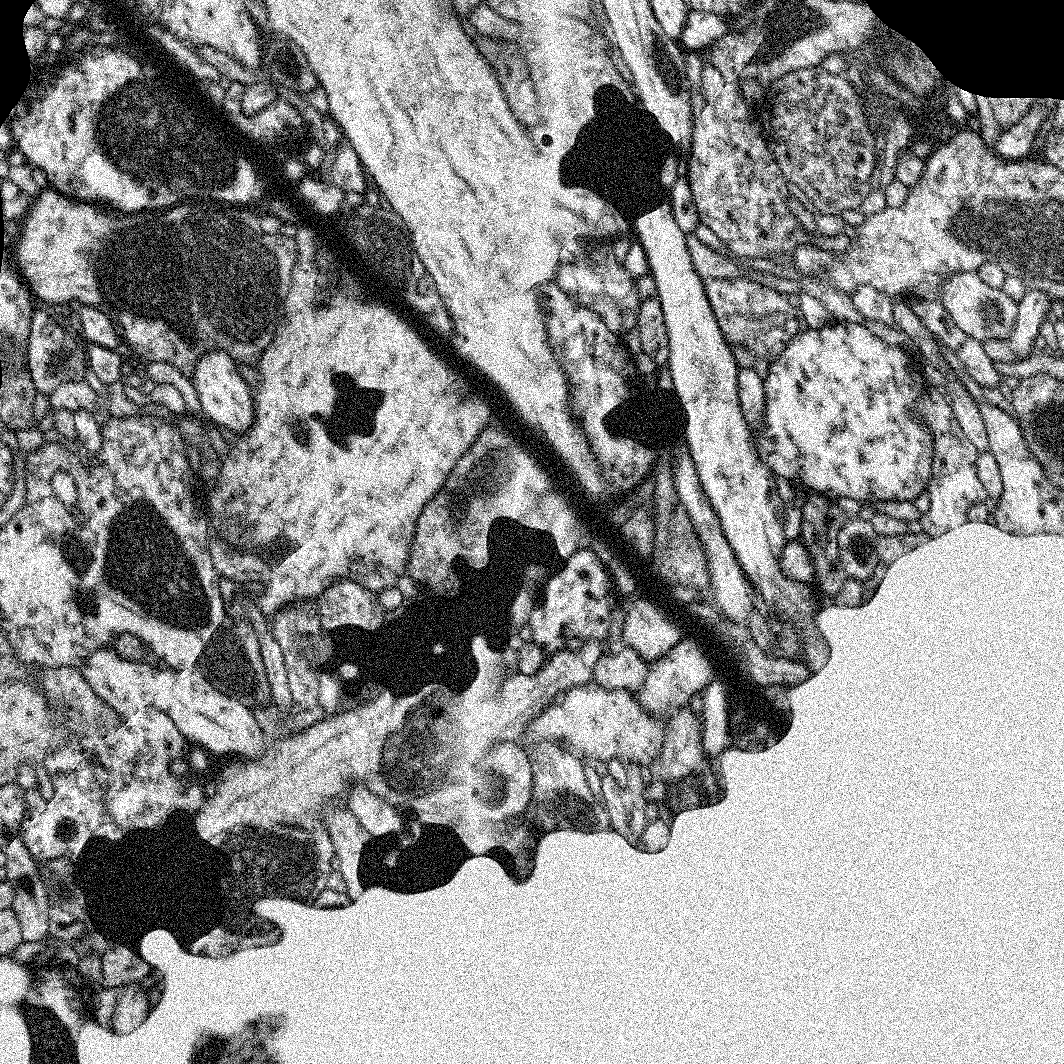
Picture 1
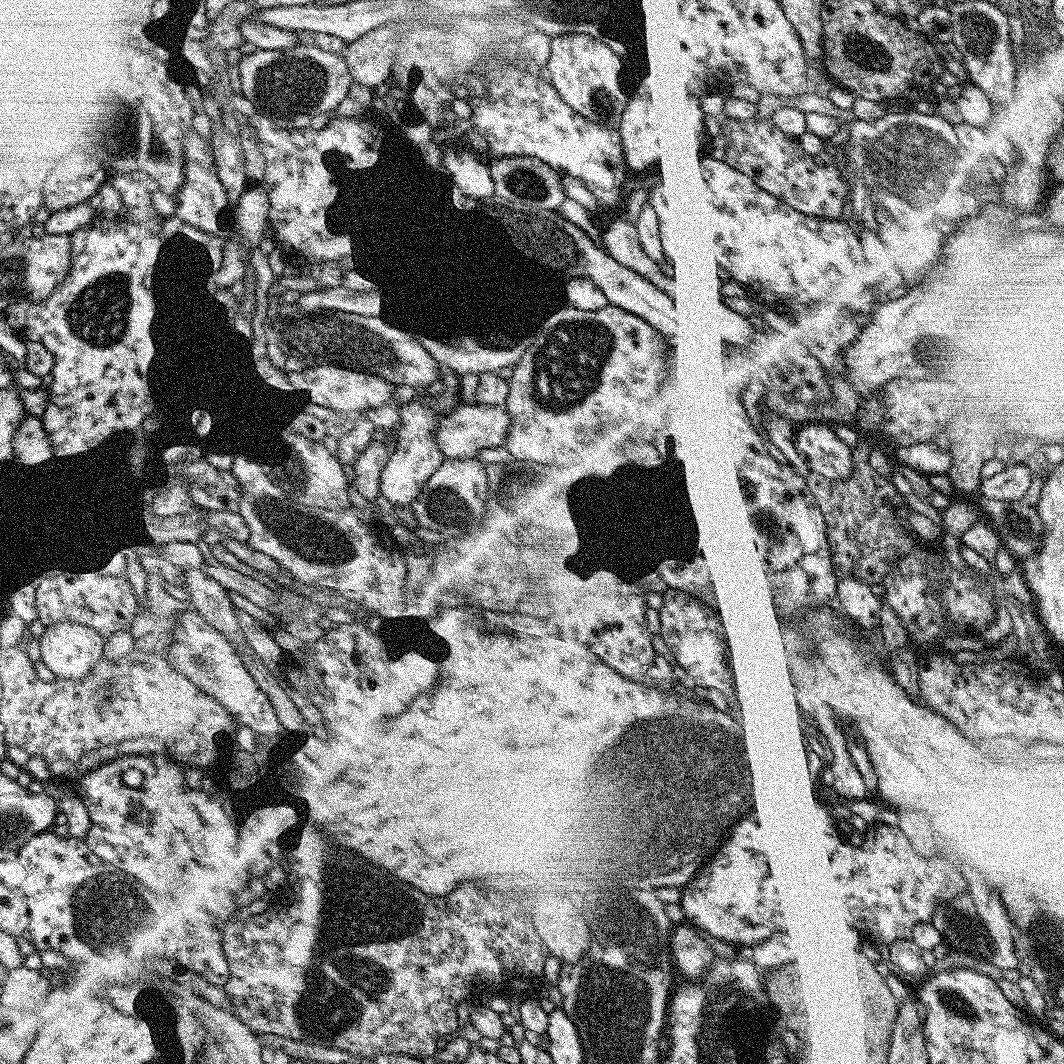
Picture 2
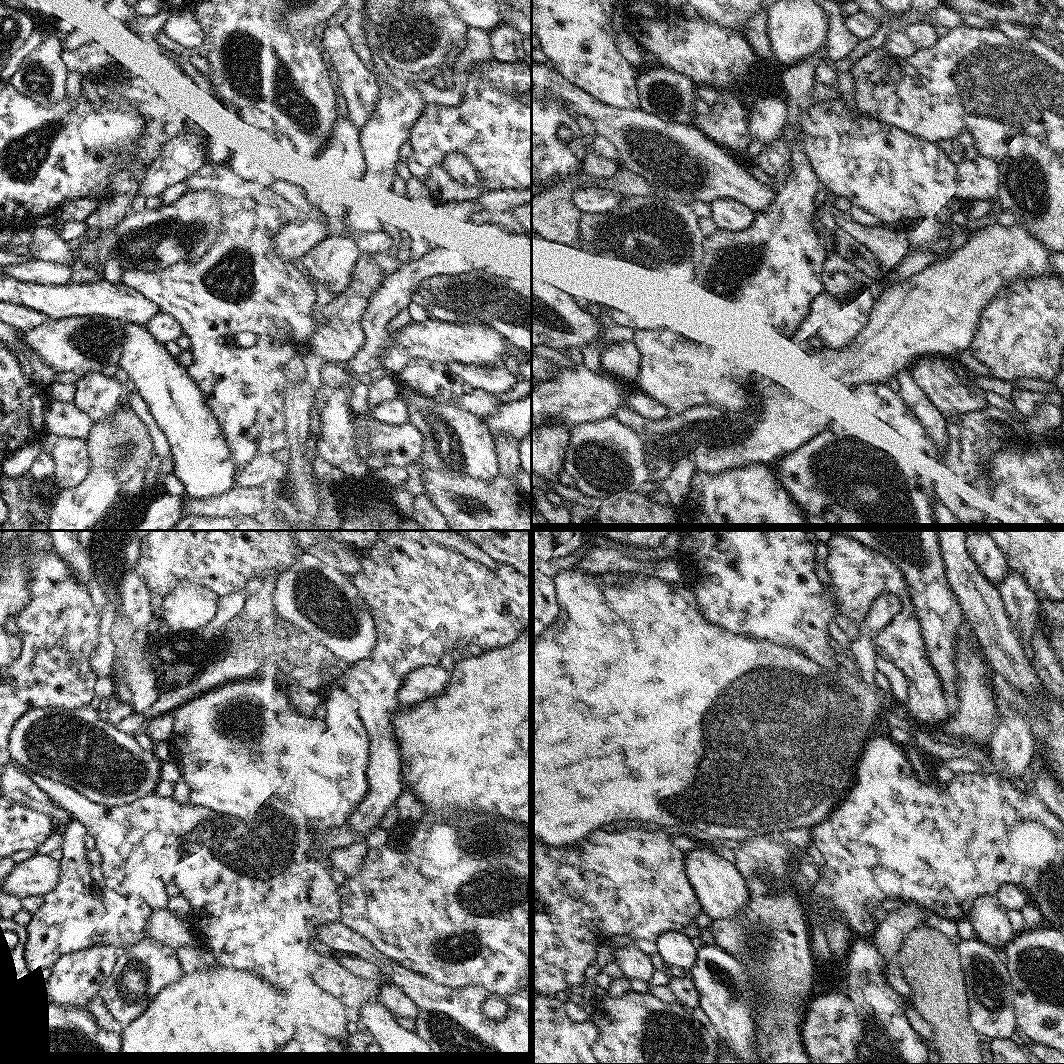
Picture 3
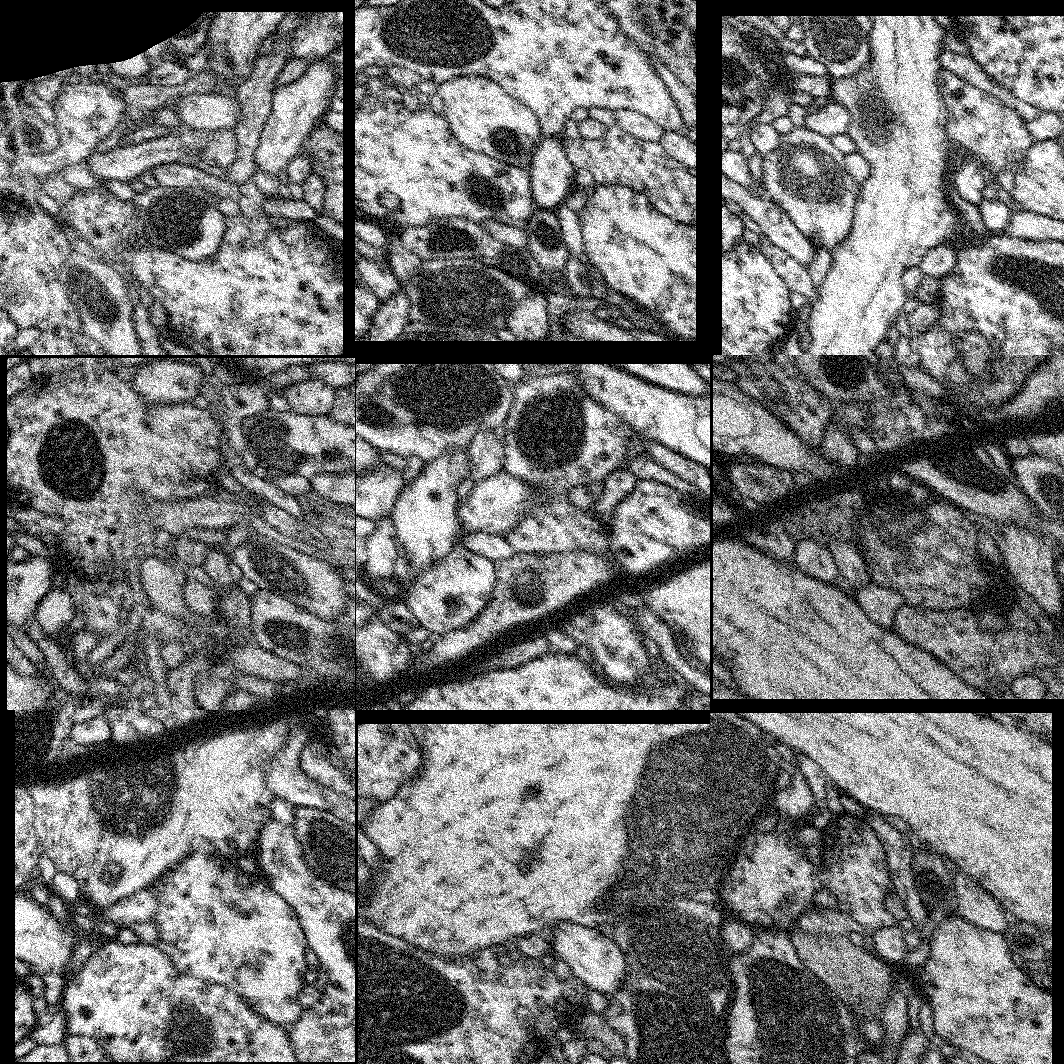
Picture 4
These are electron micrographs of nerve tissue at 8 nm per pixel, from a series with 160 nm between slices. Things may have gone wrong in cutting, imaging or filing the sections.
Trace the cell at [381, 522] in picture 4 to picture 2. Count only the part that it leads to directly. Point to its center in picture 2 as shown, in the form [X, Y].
[368, 469]

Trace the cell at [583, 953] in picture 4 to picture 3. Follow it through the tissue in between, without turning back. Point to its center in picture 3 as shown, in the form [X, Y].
[723, 890]

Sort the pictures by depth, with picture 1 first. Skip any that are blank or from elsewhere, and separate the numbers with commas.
1, 4, 2, 3

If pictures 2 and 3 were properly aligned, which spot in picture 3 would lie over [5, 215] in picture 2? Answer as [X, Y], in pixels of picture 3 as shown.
[119, 181]

